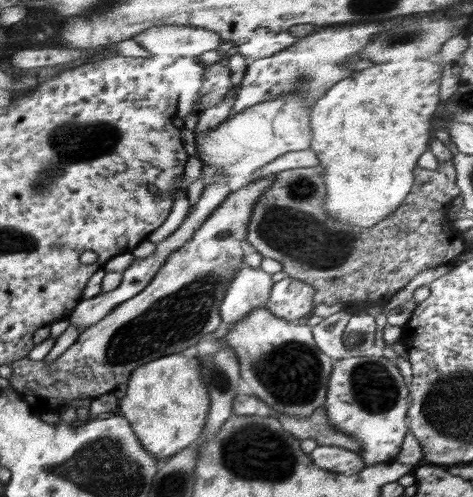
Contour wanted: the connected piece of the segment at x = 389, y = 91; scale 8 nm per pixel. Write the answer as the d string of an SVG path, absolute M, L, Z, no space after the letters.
M404 58L400 61L386 61L385 63L375 64L370 68L354 71L350 78L344 78L344 80L340 80L338 84L334 84L318 102L313 104L314 108L310 108L310 116L312 116L310 126L314 138L312 138L310 148L316 152L316 156L318 156L318 160L320 160L320 166L324 168L324 174L328 174L328 176L322 176L322 178L324 178L324 184L326 184L326 200L324 200L323 209L328 212L332 218L338 218L339 221L342 220L341 223L366 228L366 226L372 226L372 224L376 224L392 214L402 200L408 196L415 181L413 170L417 167L418 158L420 158L422 152L429 148L430 128L433 128L430 120L432 120L432 115L440 101L439 88L442 73L443 65L436 61L436 58L426 60L416 59L413 60L413 62L406 61Z

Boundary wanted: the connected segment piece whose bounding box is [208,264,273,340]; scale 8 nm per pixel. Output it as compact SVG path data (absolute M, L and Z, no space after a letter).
M243 264L222 299L220 328L208 335L215 340L223 338L239 320L248 316L255 308L265 306L272 287L271 275L261 268L252 269Z

